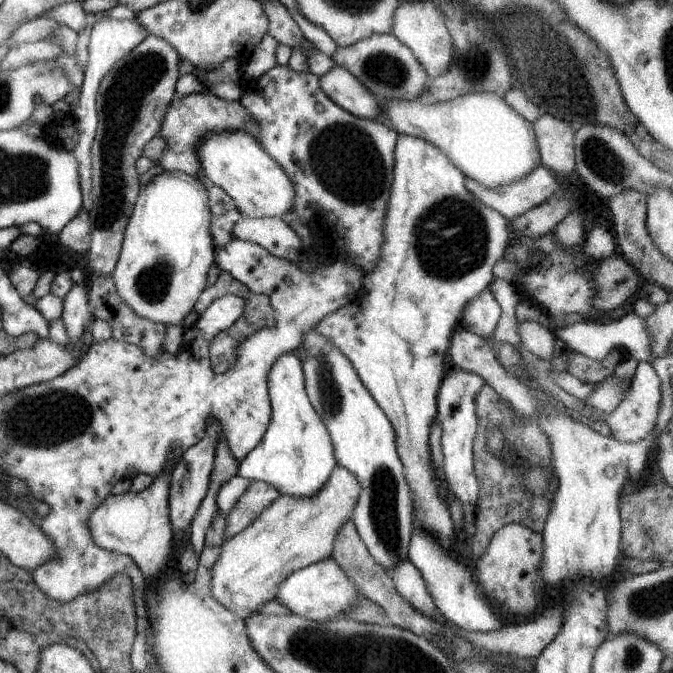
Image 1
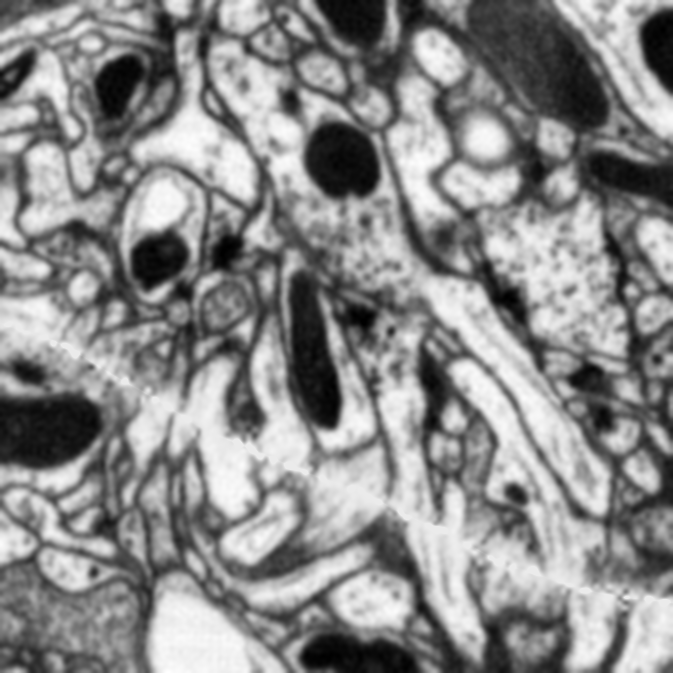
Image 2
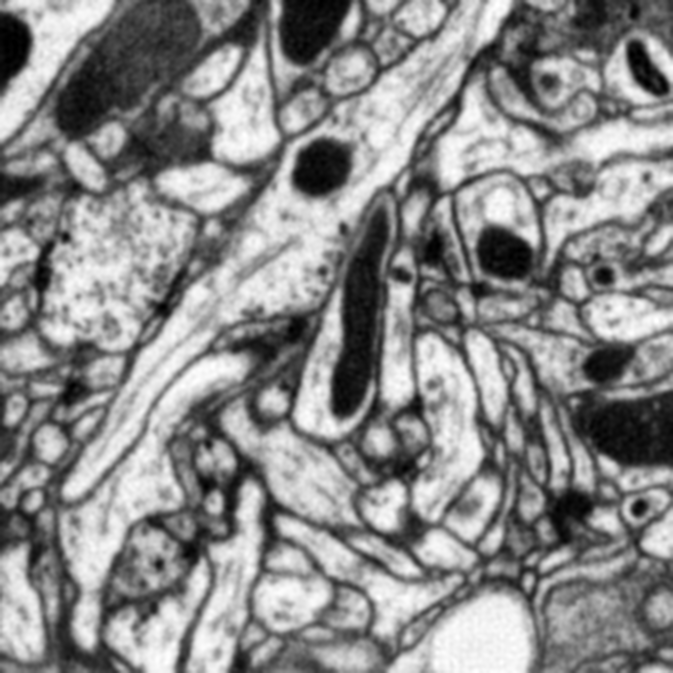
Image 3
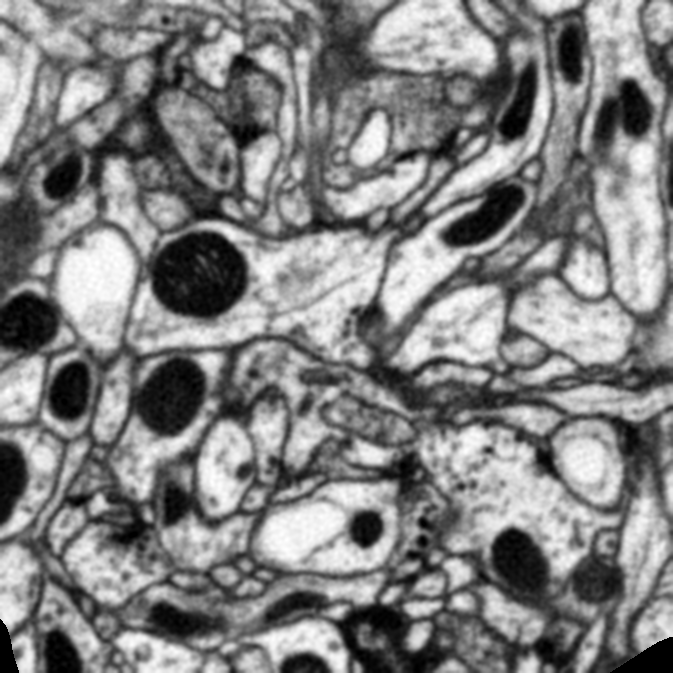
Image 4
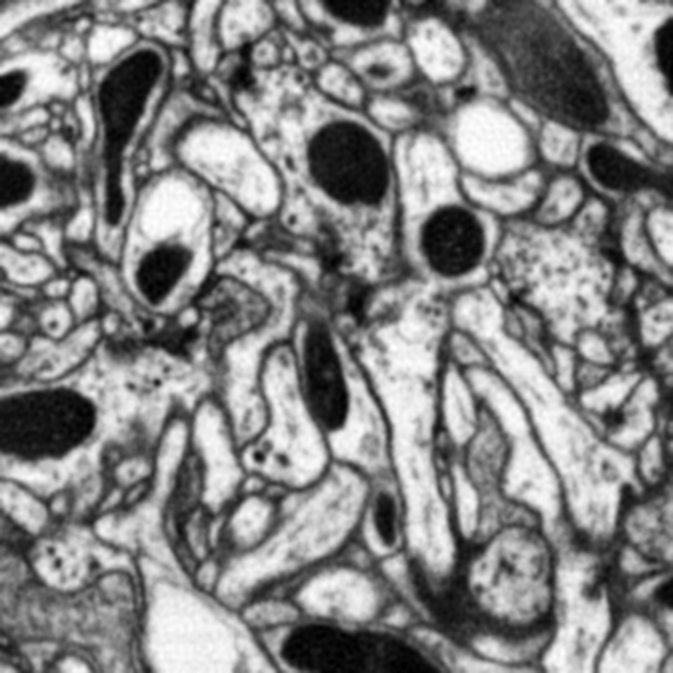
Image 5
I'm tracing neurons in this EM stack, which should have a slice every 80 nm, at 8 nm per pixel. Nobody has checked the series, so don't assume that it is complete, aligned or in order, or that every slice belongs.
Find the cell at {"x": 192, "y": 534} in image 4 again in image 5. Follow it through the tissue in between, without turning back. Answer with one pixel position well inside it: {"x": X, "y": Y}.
{"x": 179, "y": 106}

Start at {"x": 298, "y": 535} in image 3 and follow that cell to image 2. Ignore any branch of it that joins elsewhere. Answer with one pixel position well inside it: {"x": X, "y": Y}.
{"x": 277, "y": 596}

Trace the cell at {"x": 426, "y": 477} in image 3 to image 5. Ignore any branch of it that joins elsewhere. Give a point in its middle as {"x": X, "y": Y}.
{"x": 209, "y": 438}

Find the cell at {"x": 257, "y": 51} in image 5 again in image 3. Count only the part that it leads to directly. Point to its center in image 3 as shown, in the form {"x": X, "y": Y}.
{"x": 390, "y": 46}

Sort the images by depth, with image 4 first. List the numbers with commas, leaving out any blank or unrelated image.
4, 1, 5, 2, 3

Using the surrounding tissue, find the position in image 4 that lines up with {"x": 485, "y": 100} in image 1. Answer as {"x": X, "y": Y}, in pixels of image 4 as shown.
{"x": 61, "y": 293}

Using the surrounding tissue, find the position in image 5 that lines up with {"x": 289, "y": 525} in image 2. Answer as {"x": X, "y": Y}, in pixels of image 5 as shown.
{"x": 281, "y": 522}

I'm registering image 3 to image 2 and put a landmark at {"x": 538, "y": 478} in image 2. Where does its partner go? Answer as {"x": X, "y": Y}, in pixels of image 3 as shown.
{"x": 127, "y": 481}

